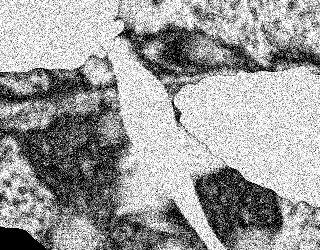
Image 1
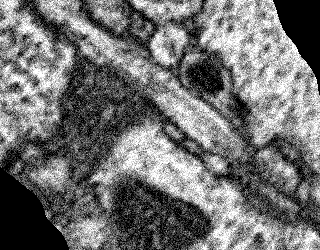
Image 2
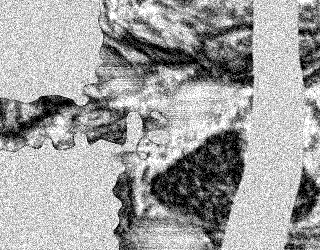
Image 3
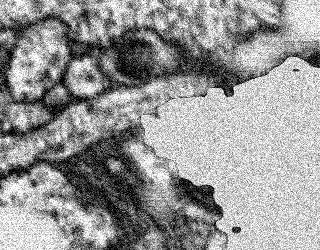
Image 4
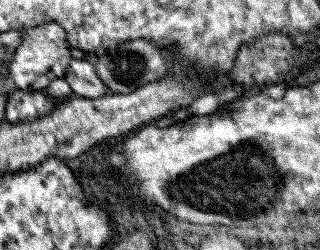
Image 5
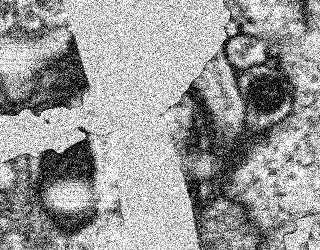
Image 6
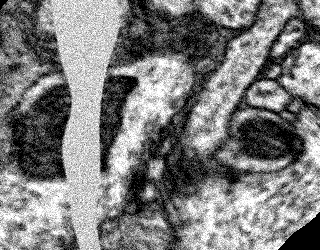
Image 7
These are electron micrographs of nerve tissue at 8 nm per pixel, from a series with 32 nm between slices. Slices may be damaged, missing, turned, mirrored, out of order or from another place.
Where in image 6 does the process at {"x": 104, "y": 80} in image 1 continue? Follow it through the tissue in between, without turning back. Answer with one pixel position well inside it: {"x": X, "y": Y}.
{"x": 243, "y": 50}

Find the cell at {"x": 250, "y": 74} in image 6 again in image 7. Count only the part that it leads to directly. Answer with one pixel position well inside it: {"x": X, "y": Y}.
{"x": 267, "y": 135}

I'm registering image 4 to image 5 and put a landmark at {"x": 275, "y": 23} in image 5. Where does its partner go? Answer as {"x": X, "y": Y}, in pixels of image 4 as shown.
{"x": 270, "y": 22}

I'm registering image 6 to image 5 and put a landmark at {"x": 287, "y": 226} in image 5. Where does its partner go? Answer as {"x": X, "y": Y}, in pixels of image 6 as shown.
{"x": 29, "y": 229}

